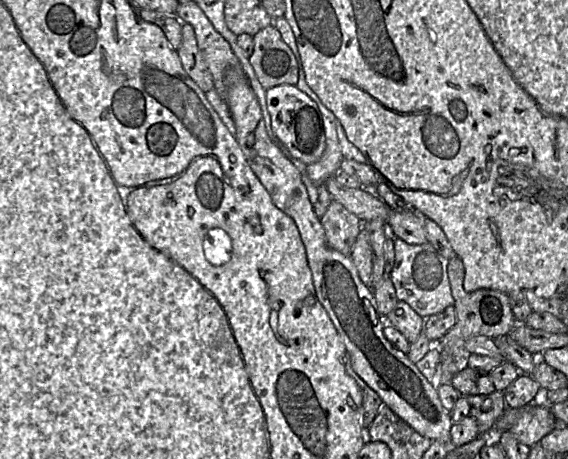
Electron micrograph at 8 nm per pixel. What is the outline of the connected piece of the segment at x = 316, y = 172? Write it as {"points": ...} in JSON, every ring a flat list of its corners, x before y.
{"points":[[301,58,298,65,298,82,296,87,307,94,318,106,323,116,326,147,321,158,312,164,307,165,305,174,316,185,325,184,326,180,334,177,335,173,340,170,340,165,344,159,337,136,338,119,335,115,322,103,320,98,313,92,305,80,305,74]]}

